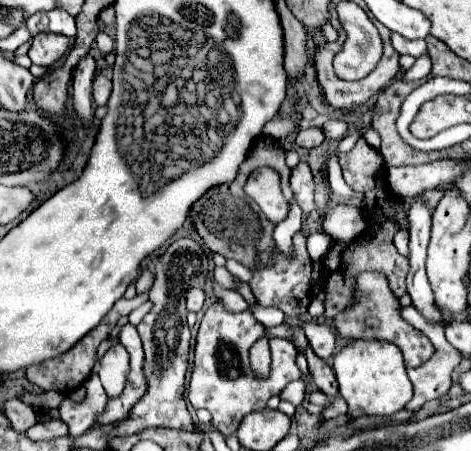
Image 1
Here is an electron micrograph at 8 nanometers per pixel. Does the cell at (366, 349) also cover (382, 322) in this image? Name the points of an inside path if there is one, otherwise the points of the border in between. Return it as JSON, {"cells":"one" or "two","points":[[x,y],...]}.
{"cells":"two","points":[[348,341],[359,339],[383,340],[396,344],[402,351],[404,364],[407,369]]}

